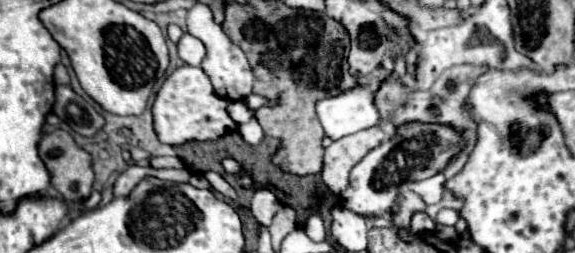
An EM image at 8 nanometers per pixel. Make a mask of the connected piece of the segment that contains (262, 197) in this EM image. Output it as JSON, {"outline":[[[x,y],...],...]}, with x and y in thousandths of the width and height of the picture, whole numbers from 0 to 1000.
{"outline":[[[449,747],[449,755],[442,755],[435,834],[438,834],[438,850],[445,858],[445,874],[456,897],[470,897],[477,850],[483,834],[483,787],[480,787],[480,771],[470,747]]]}

